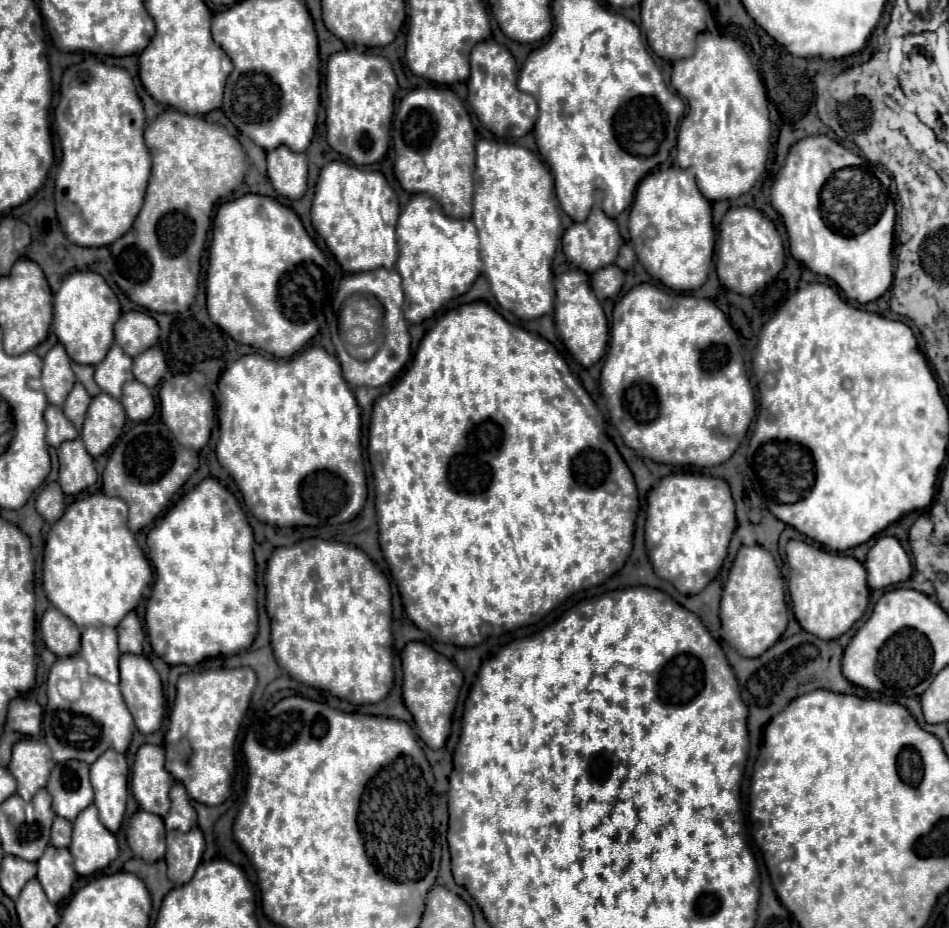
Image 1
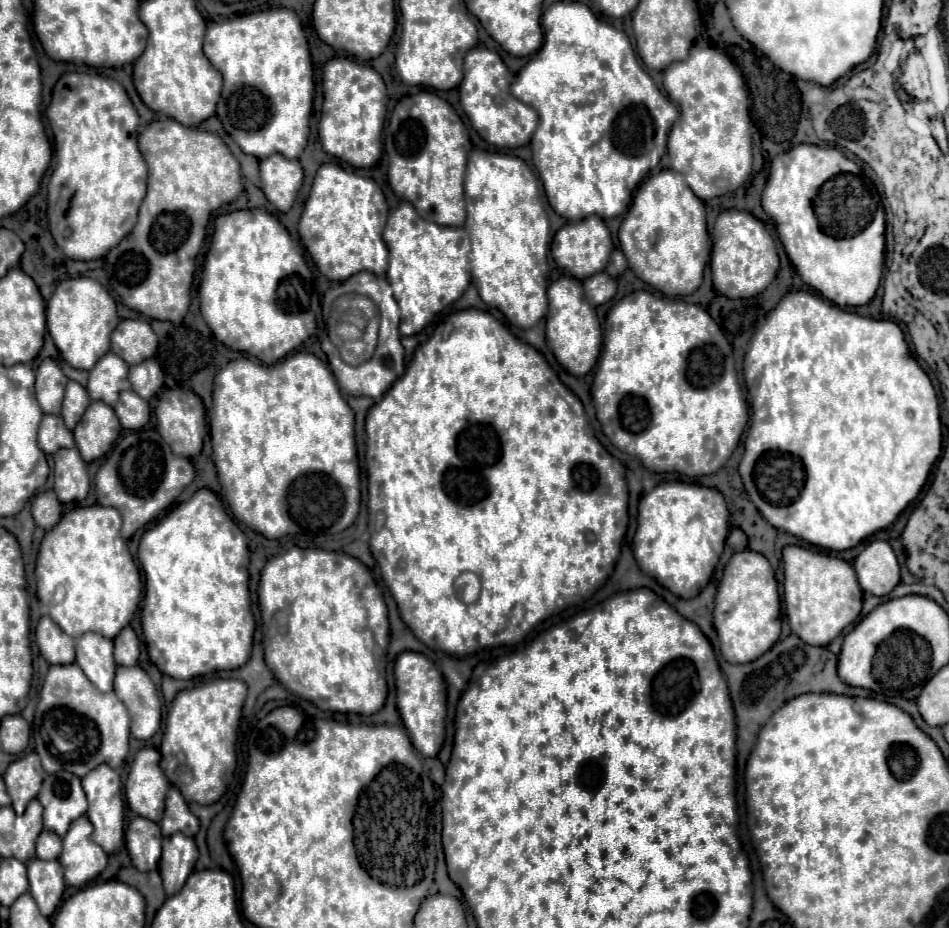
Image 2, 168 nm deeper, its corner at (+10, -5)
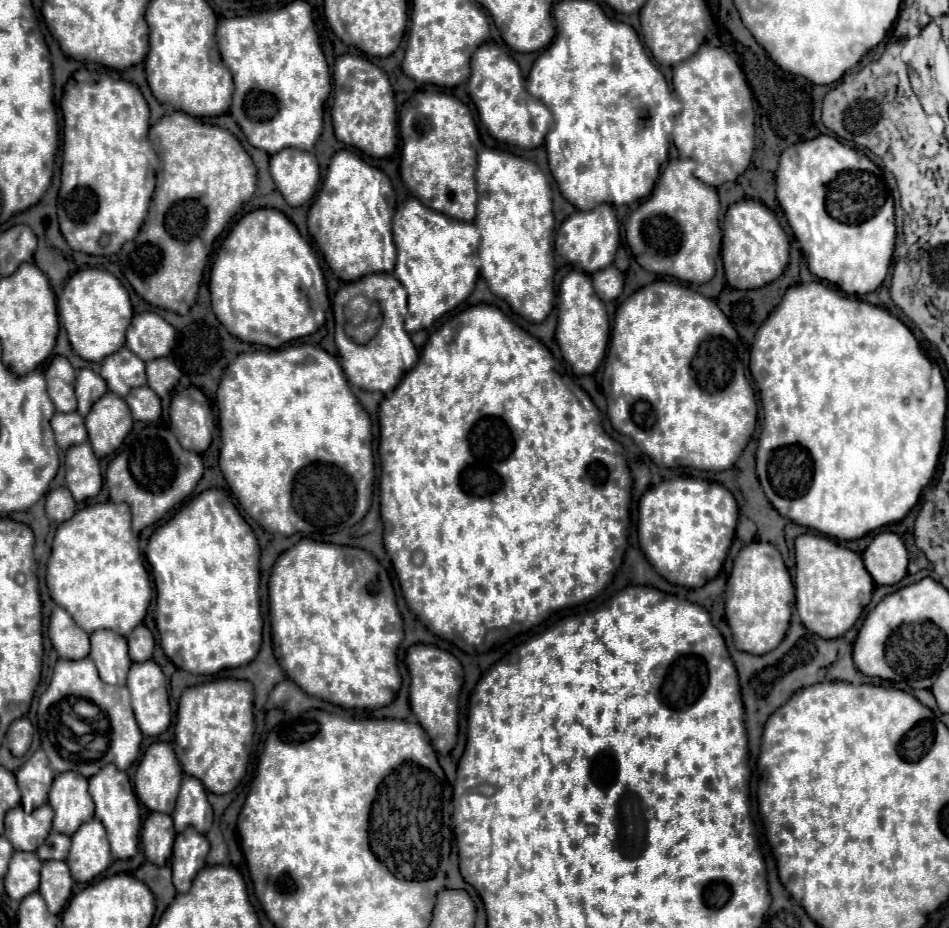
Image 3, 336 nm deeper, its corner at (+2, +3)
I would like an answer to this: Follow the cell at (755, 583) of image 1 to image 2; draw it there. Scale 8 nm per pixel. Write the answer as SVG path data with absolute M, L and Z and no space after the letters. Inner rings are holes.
M752 550L732 554L724 568L714 606L714 628L720 640L720 654L730 664L746 664L768 652L780 636L780 596L770 562Z

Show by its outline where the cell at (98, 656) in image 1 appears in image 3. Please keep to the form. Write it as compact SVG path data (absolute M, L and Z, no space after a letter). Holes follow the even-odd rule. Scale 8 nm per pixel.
M96 630L90 634L90 660L96 664L100 678L112 686L126 686L126 674L132 666L126 638L112 630Z

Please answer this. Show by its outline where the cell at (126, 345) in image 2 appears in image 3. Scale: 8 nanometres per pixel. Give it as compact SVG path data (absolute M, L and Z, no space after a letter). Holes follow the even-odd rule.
M156 312L134 314L126 332L126 346L144 362L164 358L172 352L176 330Z

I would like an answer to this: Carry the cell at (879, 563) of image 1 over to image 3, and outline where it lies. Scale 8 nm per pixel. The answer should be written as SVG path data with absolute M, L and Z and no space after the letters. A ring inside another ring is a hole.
M894 532L876 534L862 558L876 584L894 586L906 576L908 552Z

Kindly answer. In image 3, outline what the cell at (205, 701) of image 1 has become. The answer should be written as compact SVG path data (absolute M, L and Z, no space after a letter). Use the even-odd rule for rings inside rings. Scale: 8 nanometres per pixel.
M212 680L188 688L176 714L176 754L182 770L198 778L214 794L232 792L242 780L252 750L254 714L252 684L244 680Z

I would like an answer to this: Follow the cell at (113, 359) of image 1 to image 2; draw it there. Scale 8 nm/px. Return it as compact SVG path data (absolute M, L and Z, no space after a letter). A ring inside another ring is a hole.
M112 352L104 354L90 370L86 390L92 400L102 400L112 406L118 400L118 394L128 388L128 364Z

